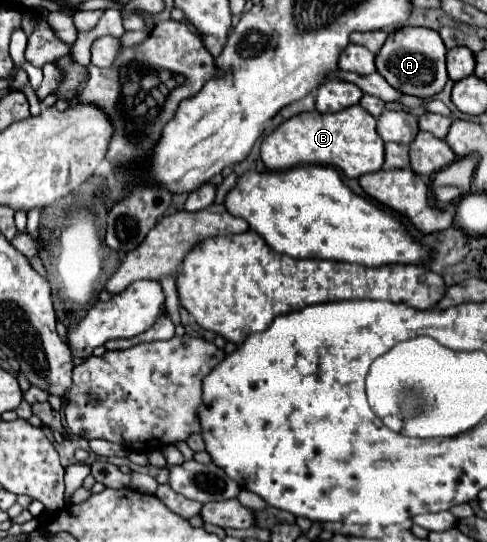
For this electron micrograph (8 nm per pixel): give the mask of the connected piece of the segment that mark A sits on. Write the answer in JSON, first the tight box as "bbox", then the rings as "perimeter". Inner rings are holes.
{"bbox":[376,28,446,98],"perimeter":[[[400,28],[388,36],[380,52],[376,54],[376,70],[386,78],[386,82],[400,90],[402,94],[412,94],[418,98],[436,96],[446,80],[446,46],[436,30],[430,28]]]}

